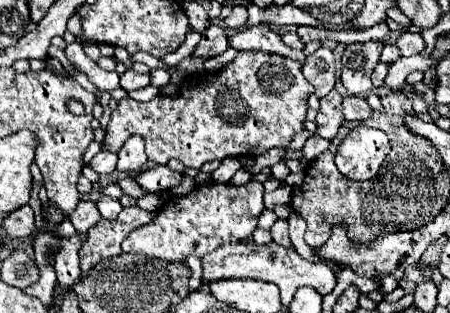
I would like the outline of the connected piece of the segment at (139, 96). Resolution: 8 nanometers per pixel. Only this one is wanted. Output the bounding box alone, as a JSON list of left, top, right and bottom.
[127,85,159,101]

